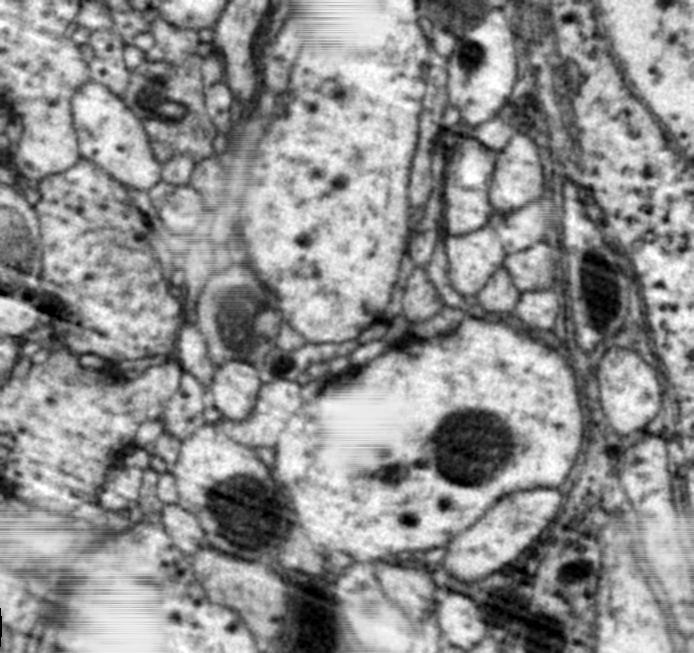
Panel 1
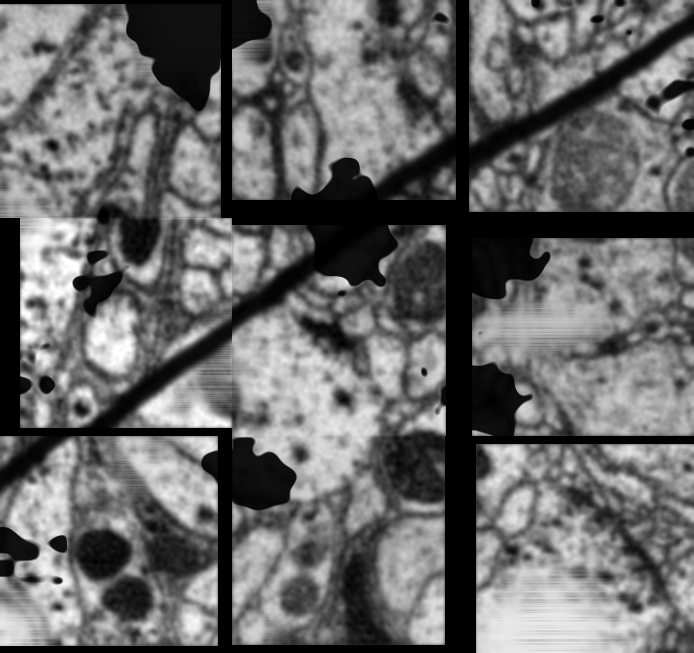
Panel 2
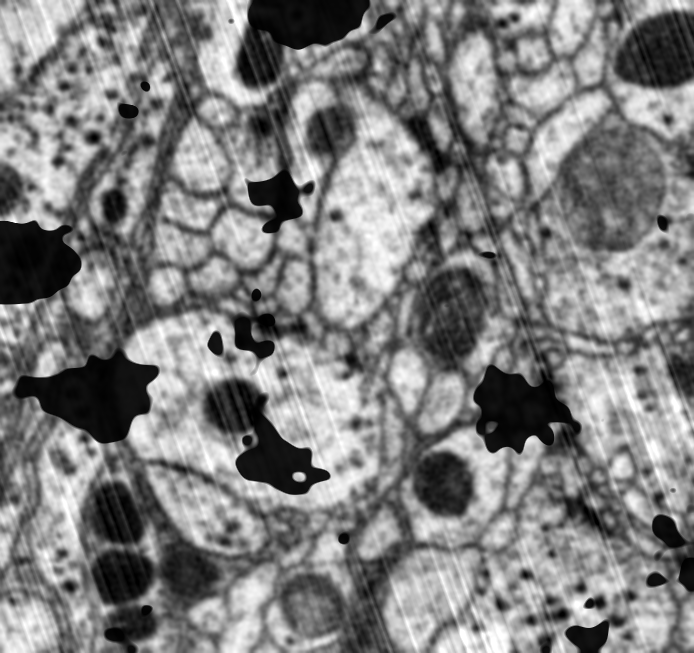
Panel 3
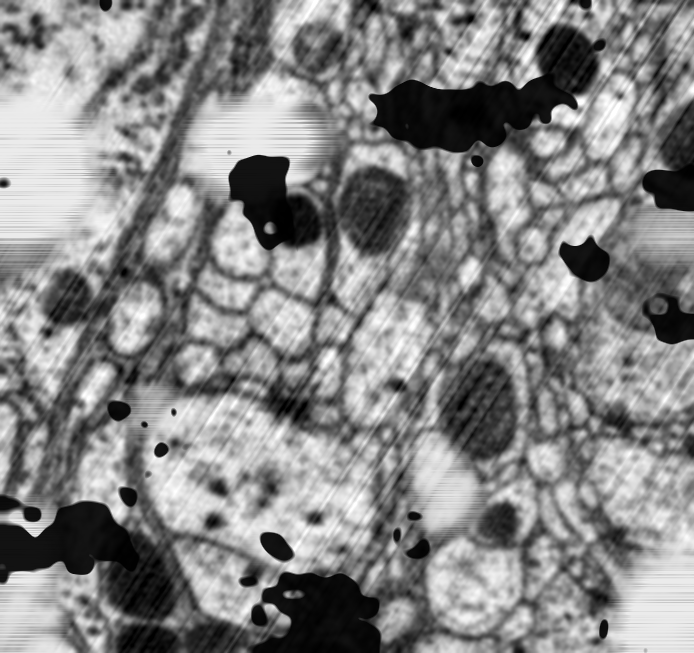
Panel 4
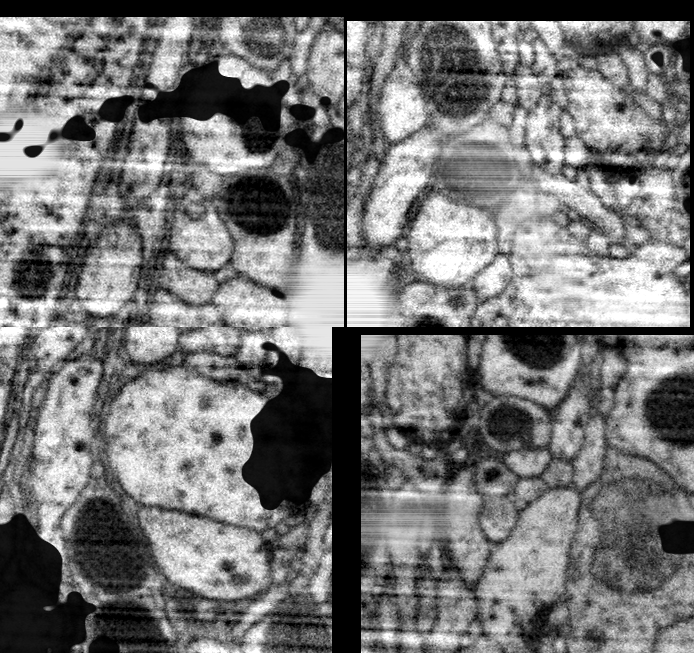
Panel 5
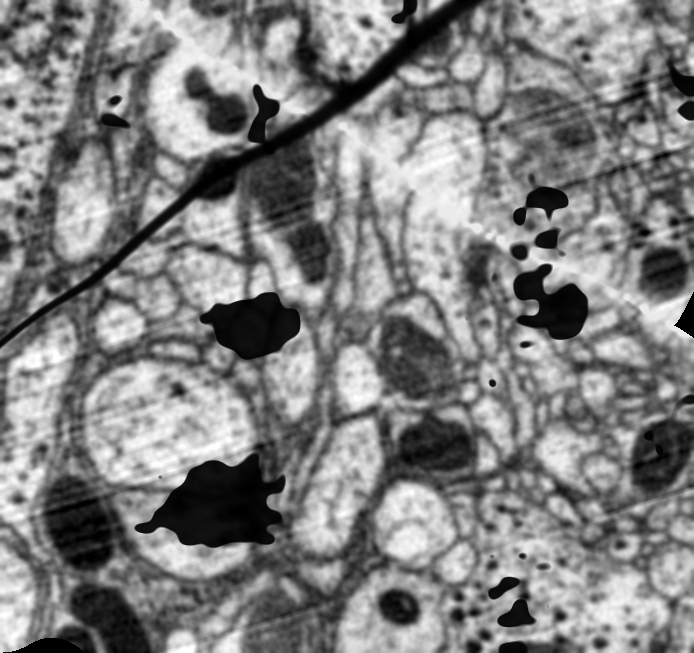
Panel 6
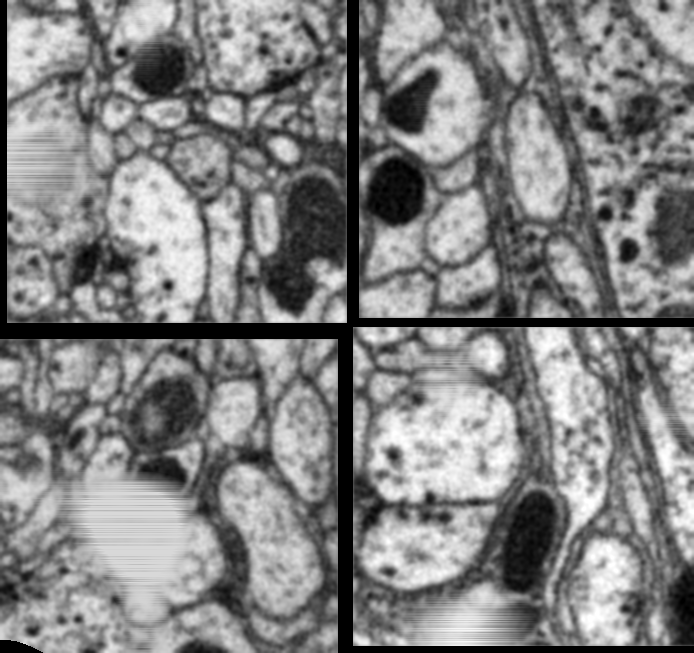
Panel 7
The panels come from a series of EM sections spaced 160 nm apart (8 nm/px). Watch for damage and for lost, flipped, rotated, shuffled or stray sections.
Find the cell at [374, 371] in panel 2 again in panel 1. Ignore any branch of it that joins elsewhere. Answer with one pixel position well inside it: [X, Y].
[277, 401]

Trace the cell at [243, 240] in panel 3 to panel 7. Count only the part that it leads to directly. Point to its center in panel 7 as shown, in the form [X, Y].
[391, 311]

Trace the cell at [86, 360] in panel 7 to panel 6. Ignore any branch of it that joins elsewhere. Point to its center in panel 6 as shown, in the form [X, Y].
[553, 374]

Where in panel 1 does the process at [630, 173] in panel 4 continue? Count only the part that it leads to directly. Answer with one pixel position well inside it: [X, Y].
[107, 67]

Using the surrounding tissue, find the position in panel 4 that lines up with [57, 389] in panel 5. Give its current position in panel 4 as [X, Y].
[95, 420]

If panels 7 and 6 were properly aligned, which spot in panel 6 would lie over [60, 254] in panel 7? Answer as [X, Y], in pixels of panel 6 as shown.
[529, 231]

